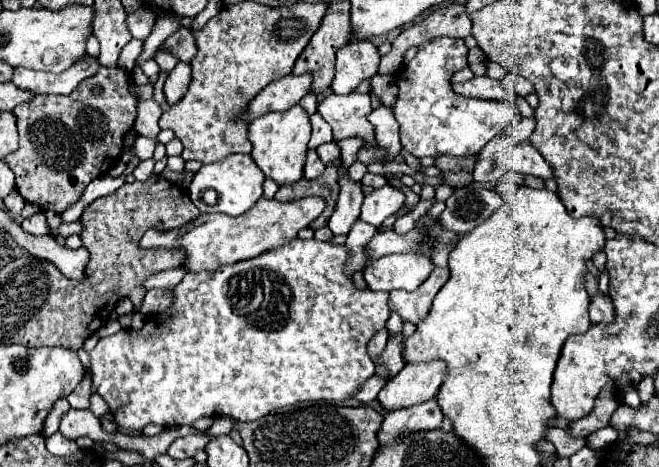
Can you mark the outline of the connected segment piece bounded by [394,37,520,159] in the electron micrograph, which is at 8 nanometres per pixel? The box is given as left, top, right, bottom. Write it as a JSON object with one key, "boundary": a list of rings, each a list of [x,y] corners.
{"boundary":[[[436,37],[422,43],[414,59],[396,75],[400,93],[394,105],[394,117],[400,123],[402,147],[414,157],[474,157],[506,125],[520,121],[520,111],[510,101],[470,99],[452,91],[450,77],[468,65],[468,52],[462,39]]]}

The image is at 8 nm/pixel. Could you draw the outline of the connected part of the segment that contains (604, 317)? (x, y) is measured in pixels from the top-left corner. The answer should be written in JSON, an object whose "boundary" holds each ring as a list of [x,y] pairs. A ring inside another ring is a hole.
{"boundary":[[[598,295],[590,301],[590,321],[594,325],[598,325],[598,323],[610,325],[610,323],[614,323],[614,319],[616,319],[616,315],[614,315],[614,305],[612,305],[610,297]]]}

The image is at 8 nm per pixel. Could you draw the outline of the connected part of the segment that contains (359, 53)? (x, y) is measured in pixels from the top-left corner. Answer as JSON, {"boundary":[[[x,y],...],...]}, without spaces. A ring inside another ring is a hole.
{"boundary":[[[350,41],[336,51],[336,77],[332,81],[334,93],[352,93],[356,85],[378,73],[380,53],[370,41]]]}

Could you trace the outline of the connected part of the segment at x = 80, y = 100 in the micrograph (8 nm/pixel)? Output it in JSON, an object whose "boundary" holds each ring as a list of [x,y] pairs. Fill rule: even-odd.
{"boundary":[[[102,67],[96,75],[84,79],[70,95],[36,95],[30,103],[24,103],[14,109],[18,119],[18,133],[20,133],[20,147],[12,155],[4,159],[4,163],[16,175],[16,189],[18,193],[30,201],[38,203],[44,211],[62,213],[72,203],[80,199],[86,185],[104,175],[120,157],[122,153],[122,139],[136,119],[136,97],[130,95],[130,75],[118,67]],[[92,87],[102,87],[100,95],[92,95]]]}

